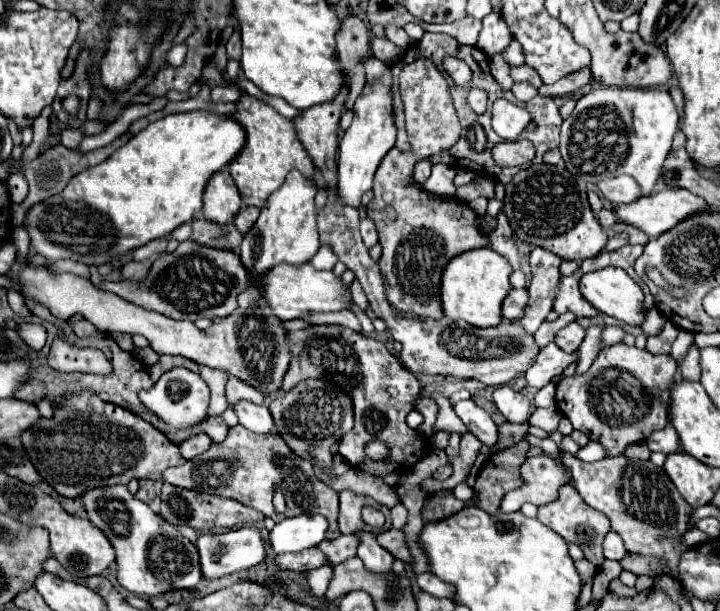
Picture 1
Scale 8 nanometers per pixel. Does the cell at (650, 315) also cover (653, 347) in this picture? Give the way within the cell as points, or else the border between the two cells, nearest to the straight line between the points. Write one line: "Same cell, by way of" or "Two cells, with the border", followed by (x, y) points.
Two cells, with the border (648, 337), (658, 336), (663, 331), (663, 328), (665, 327), (665, 324), (667, 324), (668, 321)

